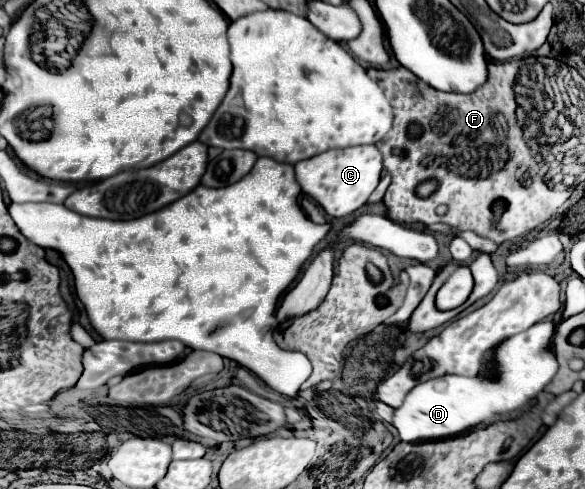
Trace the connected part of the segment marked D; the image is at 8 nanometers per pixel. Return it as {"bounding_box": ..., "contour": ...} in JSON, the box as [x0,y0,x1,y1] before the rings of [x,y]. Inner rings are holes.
{"bounding_box":[391,319,557,443],"contour":[[[545,319],[497,345],[493,351],[493,365],[497,375],[493,379],[483,375],[443,375],[413,387],[413,391],[409,391],[409,395],[405,397],[403,405],[395,409],[391,421],[393,427],[399,431],[401,441],[421,443],[457,437],[477,425],[505,419],[511,413],[523,409],[545,389],[545,385],[557,373],[557,359],[549,351],[551,337],[553,321]]]}

